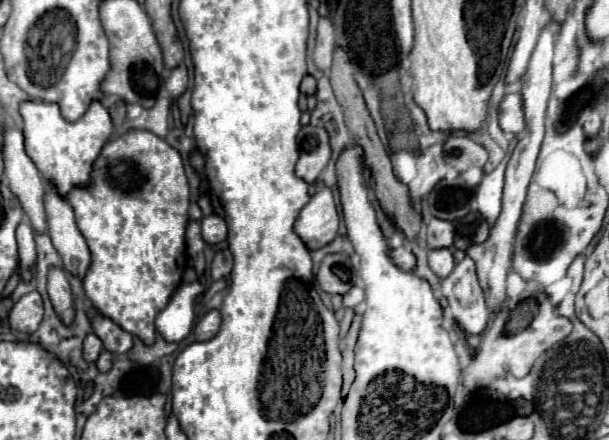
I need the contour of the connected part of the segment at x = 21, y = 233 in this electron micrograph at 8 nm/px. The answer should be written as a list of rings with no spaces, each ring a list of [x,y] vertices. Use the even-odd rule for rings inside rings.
[[[22,220],[16,228],[16,240],[18,240],[18,254],[20,254],[20,264],[22,264],[22,276],[30,278],[28,268],[36,260],[36,248],[34,248],[34,232],[26,220]]]

